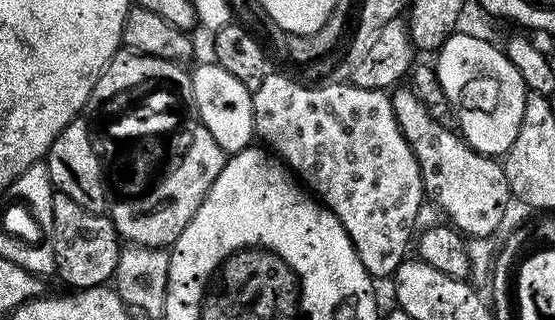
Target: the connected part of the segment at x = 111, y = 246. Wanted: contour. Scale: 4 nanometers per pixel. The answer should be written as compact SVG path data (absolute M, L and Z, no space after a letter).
M58 194L52 204L53 271L71 289L105 285L119 262L120 239L105 213L80 208L68 196Z

